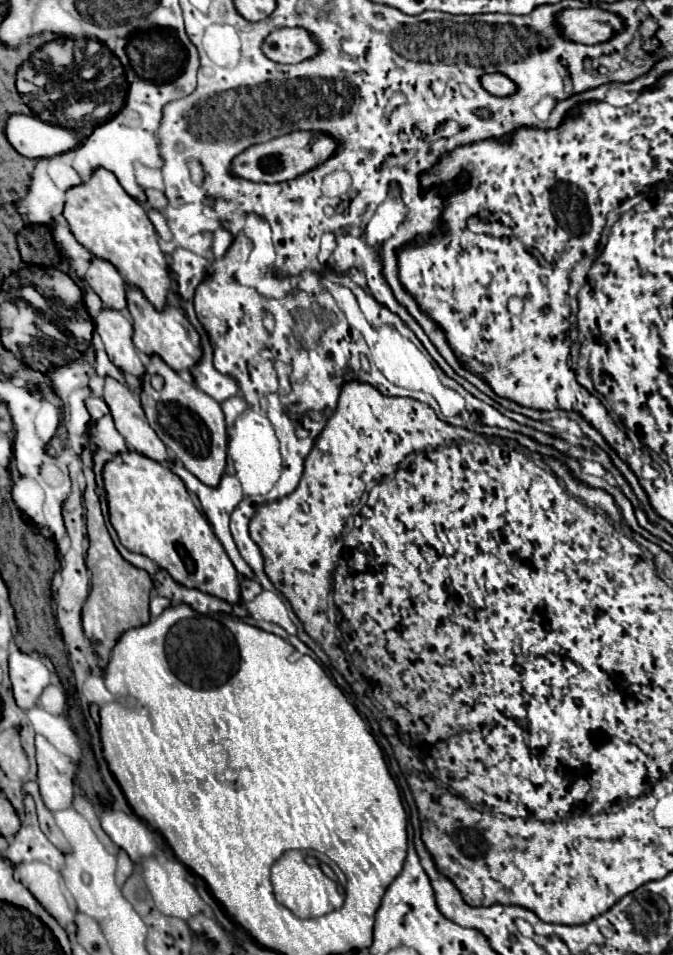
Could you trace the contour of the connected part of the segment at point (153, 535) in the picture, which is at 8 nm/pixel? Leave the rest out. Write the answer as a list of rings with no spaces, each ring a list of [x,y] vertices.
[[[124,452],[116,454],[112,462],[104,466],[104,484],[108,492],[108,508],[110,508],[110,522],[120,538],[120,542],[136,554],[148,556],[160,568],[166,568],[178,584],[186,584],[186,588],[198,588],[210,596],[218,596],[230,604],[240,602],[240,574],[236,572],[234,564],[230,562],[228,554],[224,552],[220,540],[216,538],[212,526],[204,518],[204,514],[192,502],[184,482],[168,470],[166,464],[154,462],[138,452]]]

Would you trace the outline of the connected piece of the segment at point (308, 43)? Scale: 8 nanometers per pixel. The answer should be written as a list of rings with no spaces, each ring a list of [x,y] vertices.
[[[282,28],[270,32],[262,44],[262,50],[270,60],[280,64],[298,64],[320,52],[318,42],[304,28]]]

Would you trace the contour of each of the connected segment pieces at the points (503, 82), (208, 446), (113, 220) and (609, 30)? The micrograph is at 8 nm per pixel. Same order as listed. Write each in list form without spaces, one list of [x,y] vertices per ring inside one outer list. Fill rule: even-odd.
[[[498,72],[482,76],[482,86],[494,96],[512,96],[516,92],[516,84],[508,76],[502,76]]]
[[[152,356],[146,366],[140,398],[150,426],[154,428],[158,438],[166,444],[166,448],[172,450],[176,460],[180,460],[184,468],[190,470],[202,484],[212,488],[218,486],[226,468],[226,444],[228,444],[226,418],[220,404],[202,390],[198,390],[196,386],[184,382],[178,376],[178,372],[174,372],[158,356]],[[154,374],[160,374],[164,378],[162,390],[152,388],[150,378]]]
[[[100,168],[88,182],[70,188],[66,192],[64,218],[82,246],[86,246],[96,258],[116,266],[126,282],[136,286],[154,304],[154,308],[166,308],[168,294],[174,292],[174,280],[168,258],[160,250],[158,232],[152,226],[146,210],[126,194],[112,172]]]
[[[590,6],[584,10],[564,10],[558,16],[558,24],[564,36],[574,42],[602,44],[610,40],[614,32],[622,32],[624,18],[598,6]]]

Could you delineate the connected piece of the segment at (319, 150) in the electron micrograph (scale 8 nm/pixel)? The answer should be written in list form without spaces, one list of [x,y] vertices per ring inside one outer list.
[[[296,130],[286,136],[278,136],[274,140],[268,140],[264,144],[254,144],[248,150],[244,150],[240,156],[234,158],[232,162],[232,172],[240,178],[252,180],[252,182],[288,182],[294,180],[320,164],[324,164],[334,152],[338,150],[338,142],[322,132],[306,132],[306,130]]]

